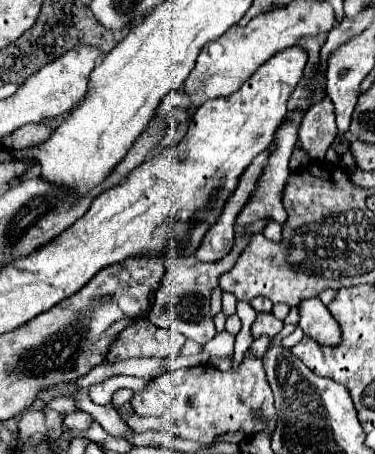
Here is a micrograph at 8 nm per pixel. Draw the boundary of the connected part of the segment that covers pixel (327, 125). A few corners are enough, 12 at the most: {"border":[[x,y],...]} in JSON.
{"border":[[329,94],[307,110],[299,142],[311,162],[323,162],[337,136]]}

